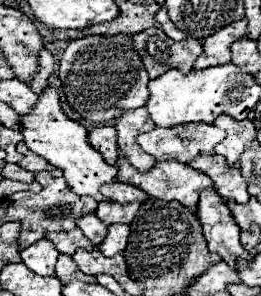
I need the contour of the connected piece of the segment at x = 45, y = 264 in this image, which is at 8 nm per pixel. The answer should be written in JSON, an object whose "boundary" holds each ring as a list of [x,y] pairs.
{"boundary":[[[42,238],[36,244],[32,244],[30,248],[20,252],[22,262],[36,274],[40,276],[54,276],[54,266],[58,260],[58,250],[54,248],[54,244],[50,244],[50,240]]]}

